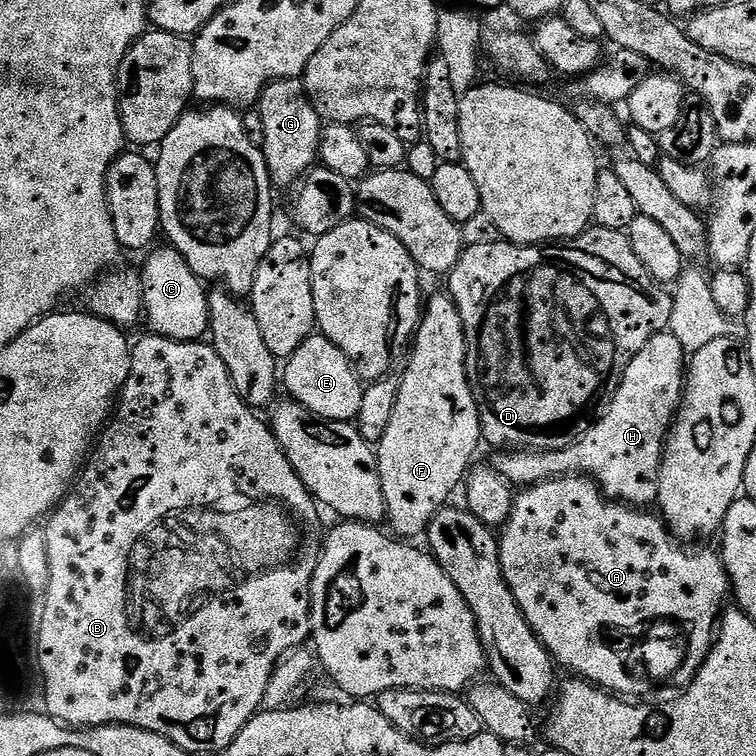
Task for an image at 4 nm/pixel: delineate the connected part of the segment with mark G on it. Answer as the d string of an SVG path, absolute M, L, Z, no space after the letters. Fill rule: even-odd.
M303 79L273 80L260 96L258 111L264 131L262 151L273 185L288 188L303 181L317 163L322 131L322 121L304 89Z

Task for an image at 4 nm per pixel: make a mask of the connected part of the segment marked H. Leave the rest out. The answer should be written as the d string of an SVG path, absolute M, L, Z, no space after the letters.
M662 331L634 354L618 390L585 436L562 452L512 450L497 455L500 457L494 461L494 467L505 480L516 486L540 484L557 476L586 476L596 481L607 499L647 509L657 503L660 463L668 433L682 403L685 383L684 347L672 332Z

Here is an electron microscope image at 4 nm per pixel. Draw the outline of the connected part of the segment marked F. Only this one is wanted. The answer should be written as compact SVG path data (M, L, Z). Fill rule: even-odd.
M447 294L441 296L427 297L426 303L422 308L419 325L414 333L414 339L410 344L410 353L412 357L408 360L404 372L400 376L400 389L398 390L398 402L394 402L394 414L390 417L390 426L386 426L386 434L382 434L382 438L378 441L378 459L380 462L380 481L382 482L382 494L384 501L388 507L387 523L392 523L391 531L400 538L416 538L412 536L423 537L428 531L428 522L432 516L440 508L445 507L449 503L448 500L452 496L452 491L456 487L465 483L466 477L473 467L472 455L476 452L476 447L481 447L482 437L480 434L480 411L476 405L476 399L472 393L472 387L468 381L468 371L466 370L466 338L464 337L464 327L462 326L462 318L458 314L455 302L452 297Z

